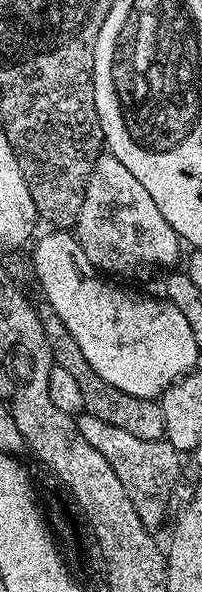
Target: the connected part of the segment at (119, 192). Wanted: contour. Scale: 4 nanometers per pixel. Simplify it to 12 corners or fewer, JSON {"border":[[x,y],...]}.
{"border":[[100,153],[73,233],[100,272],[171,266],[179,233]]}

